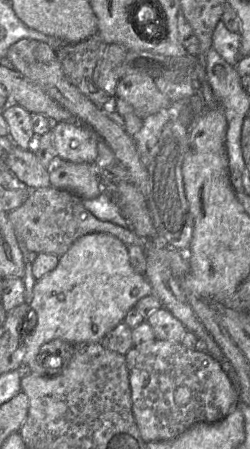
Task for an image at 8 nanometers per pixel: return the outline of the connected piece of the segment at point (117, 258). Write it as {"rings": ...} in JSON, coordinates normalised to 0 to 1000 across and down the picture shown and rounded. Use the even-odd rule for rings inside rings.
{"rings":[[[364,519],[316,528],[236,572],[228,592],[140,626],[116,688],[144,699],[140,724],[124,710],[104,724],[104,768],[88,768],[88,808],[108,815],[136,808],[160,773],[212,755],[244,755],[304,766],[320,762],[400,762],[412,748],[484,719],[508,695],[580,659],[612,655],[608,639],[576,612],[548,608],[524,592],[508,546],[432,519]]]}

